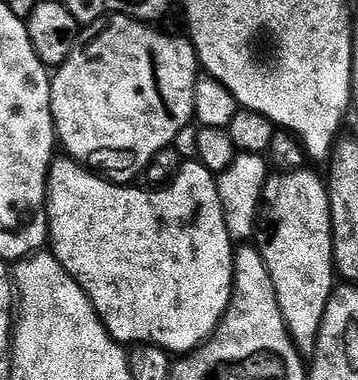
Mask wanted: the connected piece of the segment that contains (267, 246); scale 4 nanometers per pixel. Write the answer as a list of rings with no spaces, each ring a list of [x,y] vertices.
[[[310,168],[284,170],[271,173],[267,177],[262,196],[264,205],[260,211],[260,229],[256,234],[256,245],[268,268],[268,276],[272,276],[276,300],[280,304],[280,312],[284,316],[284,324],[288,328],[290,339],[294,341],[299,354],[310,356],[314,353],[320,324],[324,320],[324,308],[328,308],[328,300],[336,288],[332,216],[326,184],[323,175],[313,174]]]

